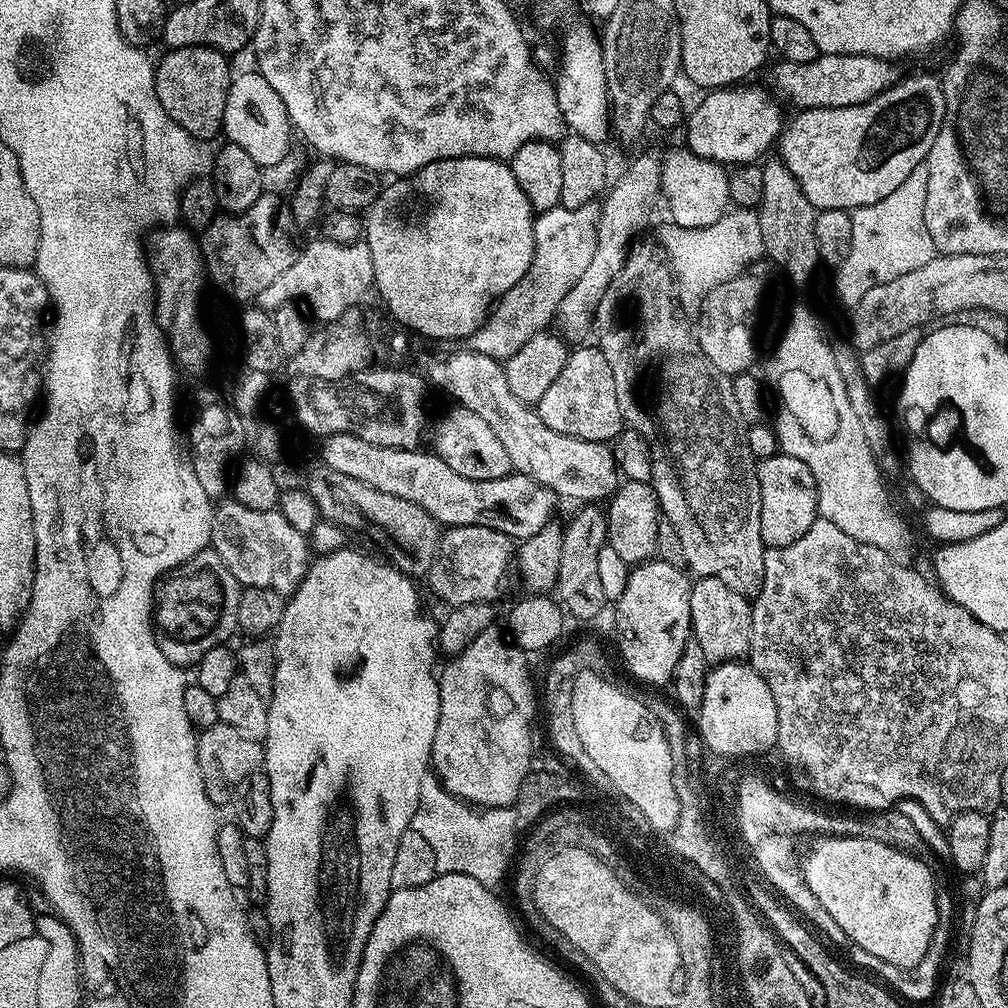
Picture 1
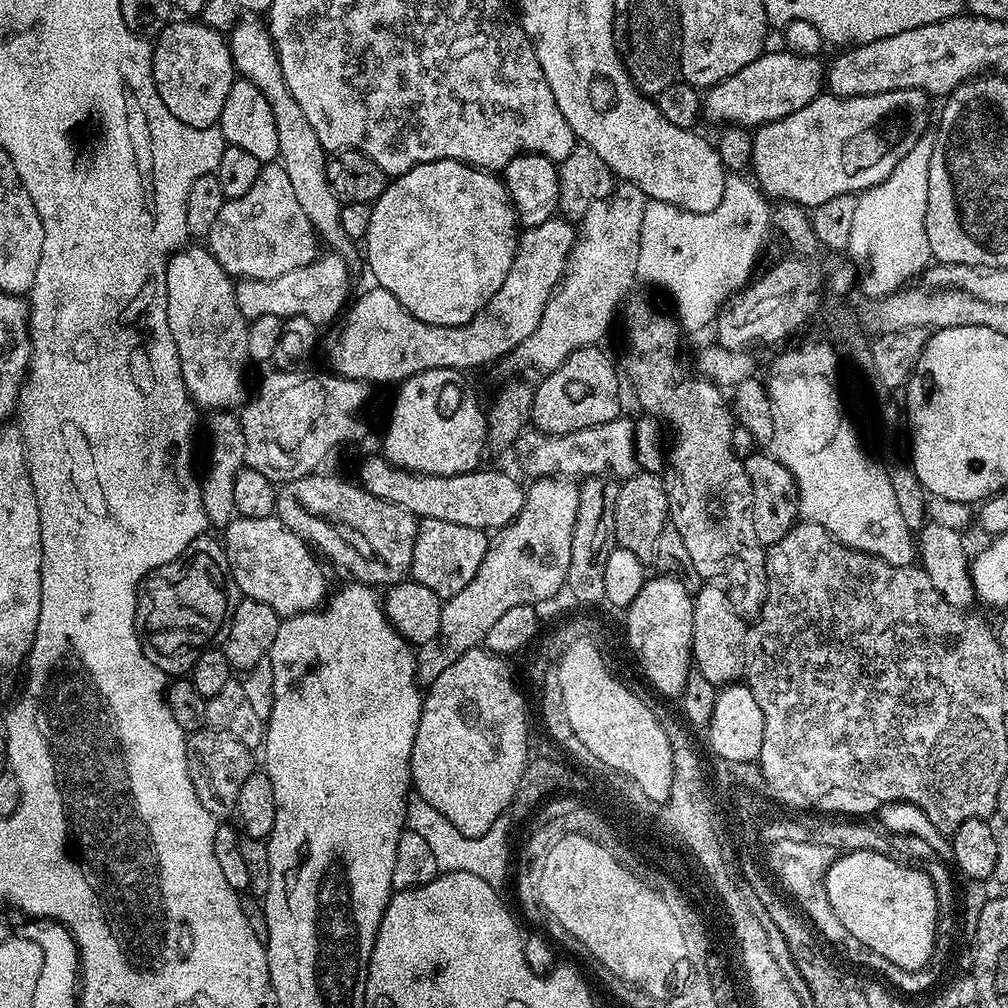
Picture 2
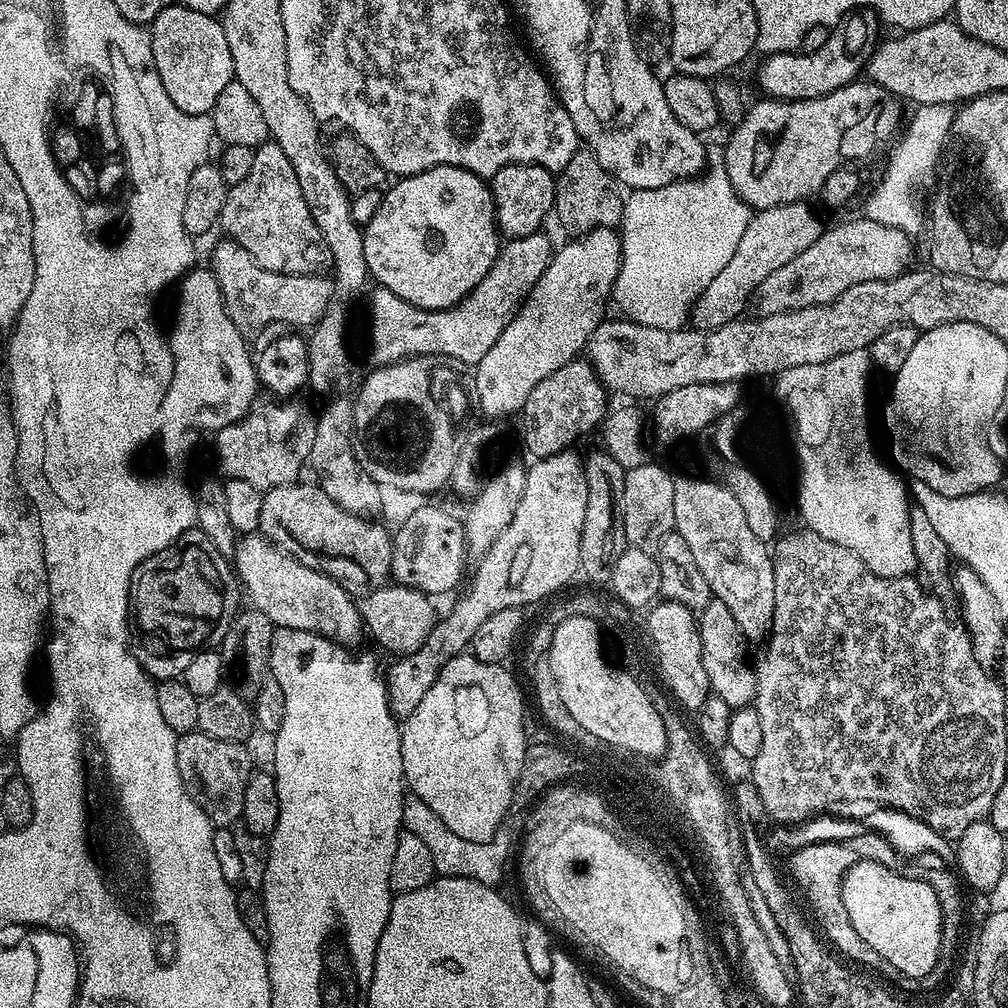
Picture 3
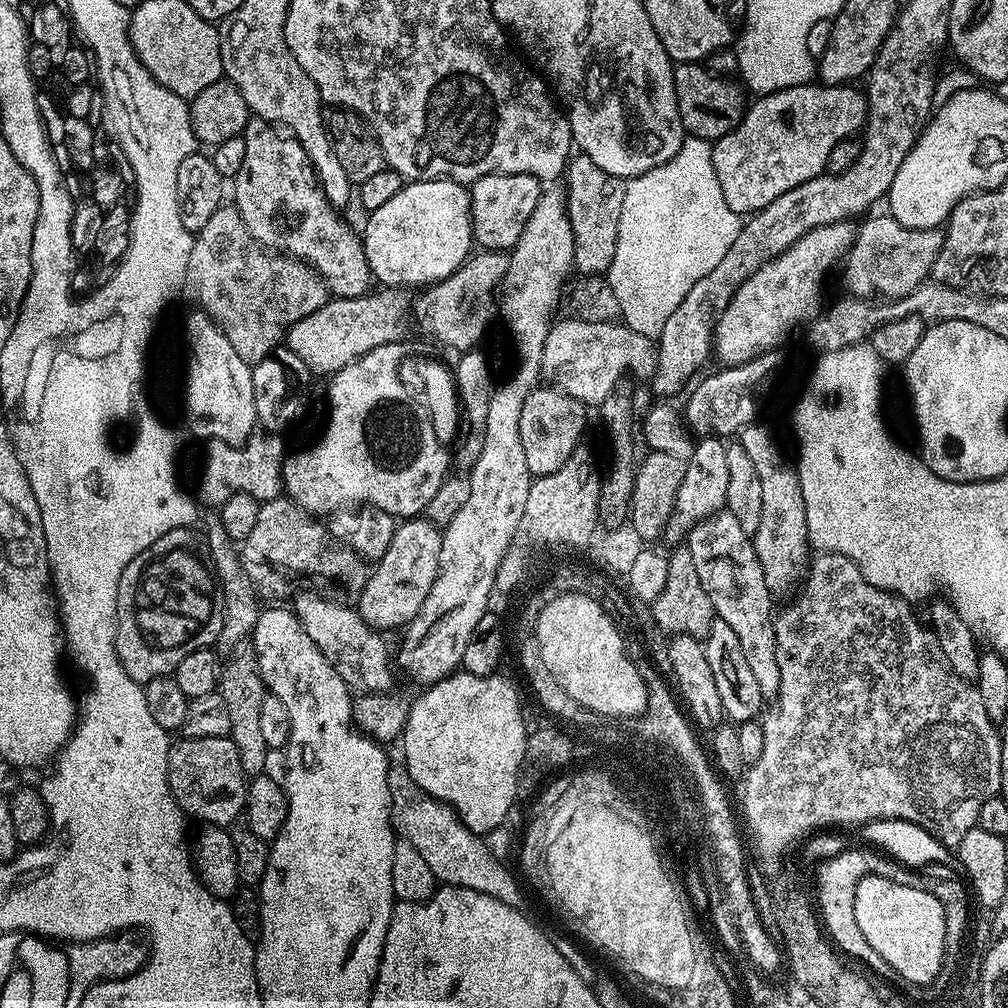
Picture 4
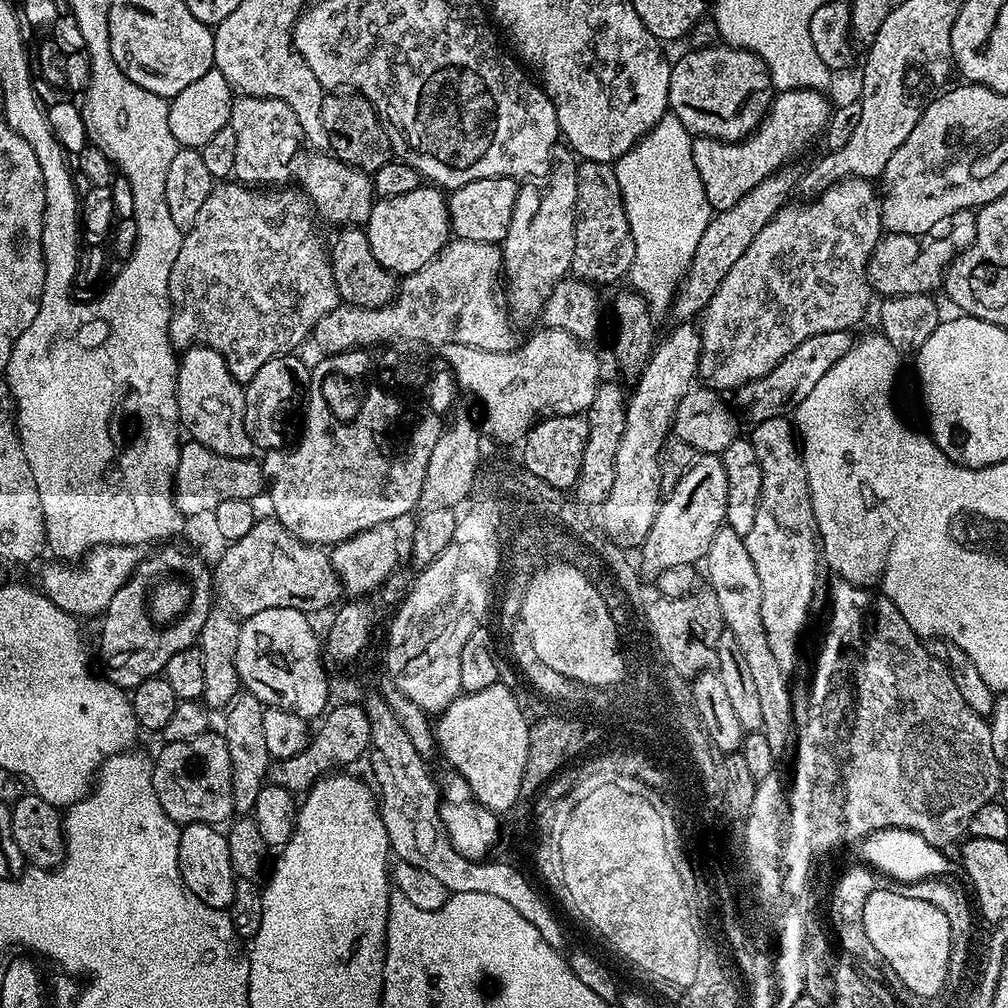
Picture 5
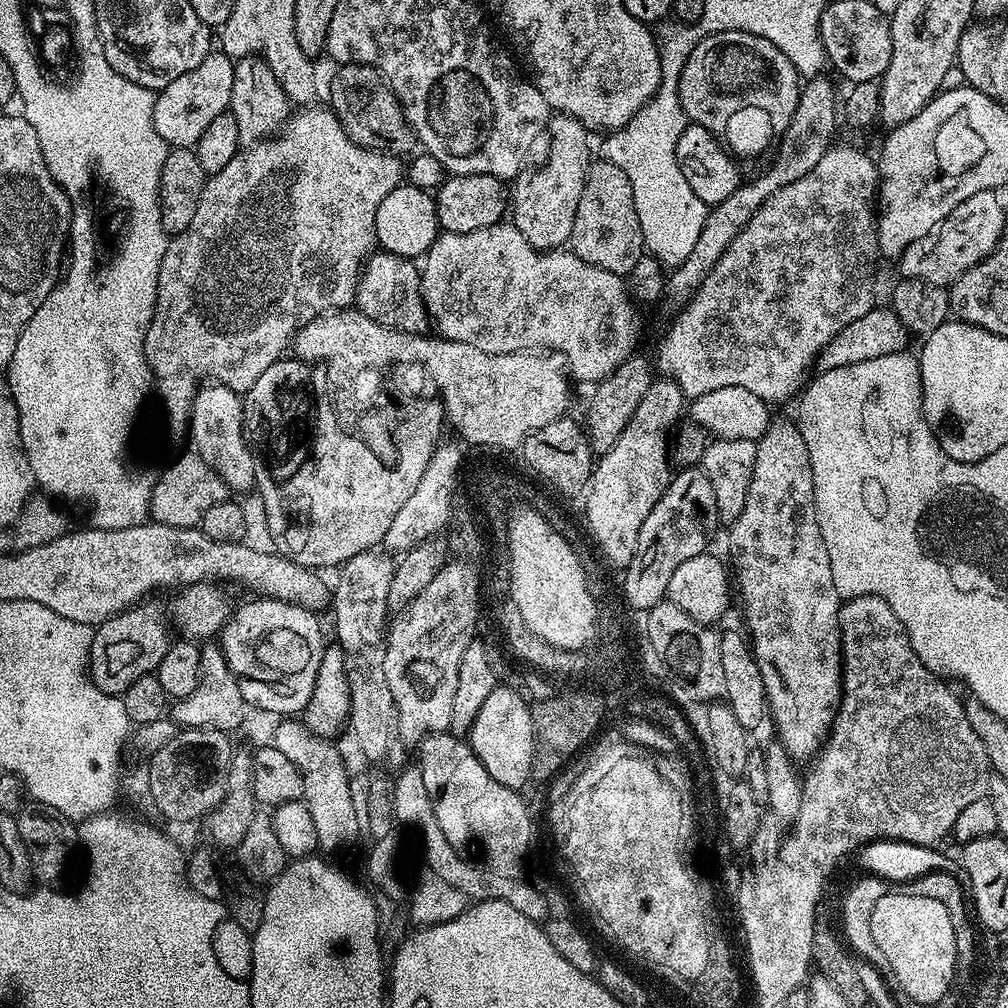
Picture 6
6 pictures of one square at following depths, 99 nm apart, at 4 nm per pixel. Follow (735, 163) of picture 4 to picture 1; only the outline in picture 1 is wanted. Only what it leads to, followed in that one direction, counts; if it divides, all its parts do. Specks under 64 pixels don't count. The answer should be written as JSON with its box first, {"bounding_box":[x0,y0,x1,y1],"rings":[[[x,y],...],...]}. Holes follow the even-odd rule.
{"bounding_box":[778,72,946,210],"rings":[[[924,72],[921,76],[904,76],[882,94],[858,106],[806,108],[797,111],[796,117],[793,120],[791,117],[785,123],[778,137],[778,156],[802,186],[802,194],[806,194],[808,201],[817,210],[855,210],[874,202],[882,202],[886,194],[894,194],[894,190],[898,190],[898,186],[902,186],[902,182],[906,182],[906,178],[910,178],[910,174],[914,174],[914,170],[927,161],[934,146],[934,138],[938,138],[938,130],[942,130],[945,114],[946,98],[939,75],[931,76]]]}

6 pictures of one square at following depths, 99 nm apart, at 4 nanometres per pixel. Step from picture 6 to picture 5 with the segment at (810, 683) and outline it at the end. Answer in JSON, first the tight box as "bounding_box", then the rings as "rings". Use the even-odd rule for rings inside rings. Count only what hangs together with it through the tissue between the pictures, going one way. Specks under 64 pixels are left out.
{"bounding_box":[744,416,822,674],"rings":[[[779,416],[753,423],[751,427],[750,439],[754,454],[758,454],[762,486],[754,526],[745,534],[744,546],[762,586],[762,626],[766,626],[766,642],[770,642],[770,651],[778,666],[785,674],[792,674],[800,656],[800,635],[816,600],[820,564],[822,568],[820,534],[816,530],[808,475],[793,421],[788,416]]]}

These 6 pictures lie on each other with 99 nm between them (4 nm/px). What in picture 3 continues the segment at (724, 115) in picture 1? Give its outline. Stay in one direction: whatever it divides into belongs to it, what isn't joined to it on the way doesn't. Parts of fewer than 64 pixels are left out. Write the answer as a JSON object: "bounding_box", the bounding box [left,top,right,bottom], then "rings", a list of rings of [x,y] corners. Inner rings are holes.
{"bounding_box":[756,8,881,100],"rings":[[[855,8],[831,25],[828,37],[818,50],[806,52],[774,52],[763,57],[756,80],[765,97],[773,100],[809,100],[834,94],[842,86],[852,83],[867,69],[868,60],[881,43],[880,15],[872,8]]]}

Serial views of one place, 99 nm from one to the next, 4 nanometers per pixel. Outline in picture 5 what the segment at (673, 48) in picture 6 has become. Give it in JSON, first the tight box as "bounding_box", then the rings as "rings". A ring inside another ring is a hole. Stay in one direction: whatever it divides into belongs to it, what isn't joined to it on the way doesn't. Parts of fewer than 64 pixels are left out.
{"bounding_box":[614,114,714,314],"rings":[[[669,114],[614,164],[634,238],[634,262],[626,280],[653,314],[669,311],[676,285],[690,266],[694,250],[698,250],[702,230],[706,230],[714,215],[698,176],[698,166],[694,166],[693,139],[686,126]]]}

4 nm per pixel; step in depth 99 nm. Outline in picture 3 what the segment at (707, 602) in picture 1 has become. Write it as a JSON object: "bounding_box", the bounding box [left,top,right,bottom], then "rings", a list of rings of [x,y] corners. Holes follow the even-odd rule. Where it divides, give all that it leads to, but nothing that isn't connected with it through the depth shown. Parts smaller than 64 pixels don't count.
{"bounding_box":[698,598,756,710],"rings":[[[713,598],[703,612],[699,613],[698,623],[702,638],[702,666],[706,666],[706,678],[711,694],[722,698],[731,710],[749,707],[756,698],[756,669],[750,660],[748,664],[744,657],[746,641],[726,602]]]}

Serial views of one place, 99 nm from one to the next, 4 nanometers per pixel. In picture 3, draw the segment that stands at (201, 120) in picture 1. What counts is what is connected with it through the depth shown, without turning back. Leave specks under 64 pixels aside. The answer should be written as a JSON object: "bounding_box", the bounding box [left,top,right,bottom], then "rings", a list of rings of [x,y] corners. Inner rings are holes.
{"bounding_box":[150,2,236,116],"rings":[[[178,2],[169,3],[167,8],[154,18],[150,25],[152,33],[152,53],[154,66],[158,70],[158,78],[162,78],[162,86],[166,86],[166,94],[170,94],[170,102],[191,116],[207,116],[211,113],[214,102],[218,102],[218,94],[230,86],[236,71],[234,58],[230,58],[230,42],[226,42],[226,30],[216,16],[207,16],[198,10],[190,10]]]}

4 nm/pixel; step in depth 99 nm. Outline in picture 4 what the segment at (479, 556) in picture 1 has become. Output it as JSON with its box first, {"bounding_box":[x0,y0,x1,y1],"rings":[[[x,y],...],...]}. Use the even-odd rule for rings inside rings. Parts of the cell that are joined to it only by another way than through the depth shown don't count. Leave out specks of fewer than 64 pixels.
{"bounding_box":[356,516,442,632],"rings":[[[420,516],[405,519],[397,525],[390,546],[373,565],[356,601],[357,612],[367,625],[384,632],[386,628],[405,627],[416,616],[437,576],[442,536],[437,525]]]}

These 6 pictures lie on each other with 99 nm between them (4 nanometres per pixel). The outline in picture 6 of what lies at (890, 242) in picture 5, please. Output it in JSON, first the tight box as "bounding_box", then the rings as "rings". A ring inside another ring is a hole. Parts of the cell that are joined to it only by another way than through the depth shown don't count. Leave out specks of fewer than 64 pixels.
{"bounding_box":[899,195,1005,286],"rings":[[[996,195],[994,198],[994,210],[984,208],[984,204],[972,204],[972,198],[966,198],[966,202],[960,205],[966,210],[966,218],[962,220],[951,220],[946,217],[930,234],[924,234],[917,242],[911,243],[906,248],[902,256],[899,257],[900,273],[905,279],[924,280],[931,284],[941,286],[951,286],[956,279],[966,270],[970,270],[978,262],[982,262],[991,255],[998,247],[1004,232],[1005,205],[1001,197]],[[982,206],[982,208],[980,208]],[[1004,232],[1004,233],[1003,233]]]}

